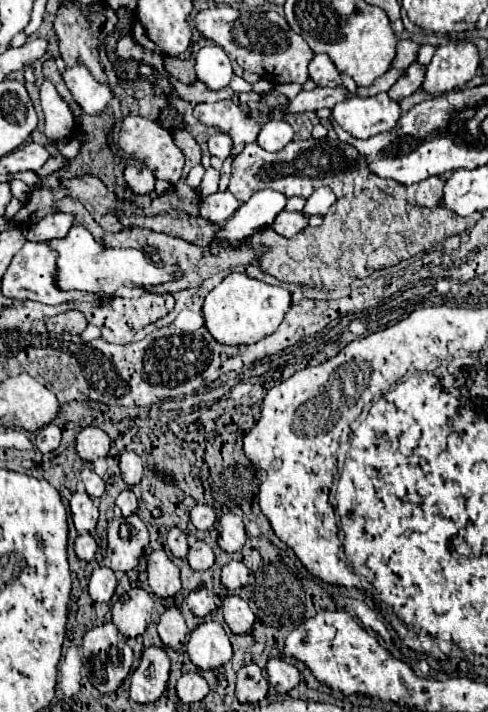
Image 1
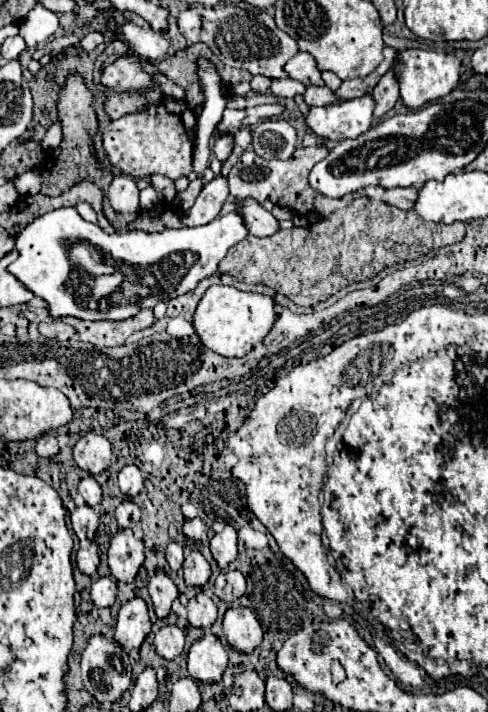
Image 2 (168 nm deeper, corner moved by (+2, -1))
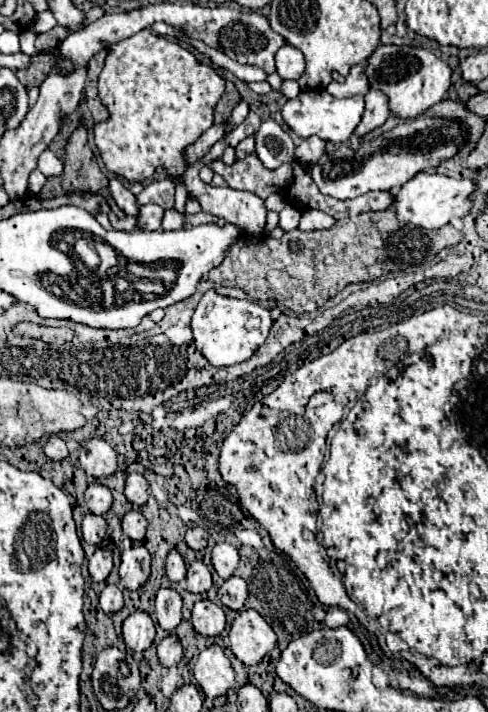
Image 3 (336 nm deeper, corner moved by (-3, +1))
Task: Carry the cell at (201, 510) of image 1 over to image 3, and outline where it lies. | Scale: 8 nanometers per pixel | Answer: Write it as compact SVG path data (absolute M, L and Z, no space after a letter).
M189 528L187 534L185 534L185 542L187 542L189 548L201 550L201 548L205 548L209 544L209 534L203 528Z

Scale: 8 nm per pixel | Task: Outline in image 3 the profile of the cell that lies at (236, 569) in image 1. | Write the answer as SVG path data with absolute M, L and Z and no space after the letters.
M233 574L219 586L219 600L231 610L241 610L247 600L247 582L241 576Z

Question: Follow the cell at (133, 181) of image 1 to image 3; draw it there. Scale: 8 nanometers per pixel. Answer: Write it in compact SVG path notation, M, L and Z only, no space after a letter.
M113 178L111 182L109 182L109 190L111 190L111 196L113 196L113 200L117 202L117 206L125 212L125 214L129 214L129 216L137 216L139 214L139 202L137 202L137 196L129 190L129 188L125 188L125 184L119 180L119 178Z

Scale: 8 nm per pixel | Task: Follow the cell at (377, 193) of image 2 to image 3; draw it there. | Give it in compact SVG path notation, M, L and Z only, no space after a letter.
M249 154L243 160L237 160L233 166L225 166L221 160L215 160L211 164L211 168L215 174L221 174L233 190L247 190L247 192L261 196L263 200L269 194L277 192L287 200L287 204L295 204L297 208L303 208L303 210L323 210L329 216L333 216L335 220L349 218L351 214L369 212L369 210L387 210L395 202L395 196L391 192L371 192L371 194L359 196L355 200L333 200L319 192L319 188L315 186L313 178L311 178L311 168L299 160L293 160L291 164L283 164L275 170L269 170L263 166L263 162L257 158L257 154Z

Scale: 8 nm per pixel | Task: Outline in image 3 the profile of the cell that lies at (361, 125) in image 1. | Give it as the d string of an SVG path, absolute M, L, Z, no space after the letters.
M309 90L309 92L301 92L299 98L289 100L283 108L283 120L289 124L289 128L301 136L301 138L309 138L309 136L319 136L321 140L329 140L335 144L347 142L355 128L361 122L361 116L365 112L365 100L363 96L351 96L351 98L333 98L327 90Z

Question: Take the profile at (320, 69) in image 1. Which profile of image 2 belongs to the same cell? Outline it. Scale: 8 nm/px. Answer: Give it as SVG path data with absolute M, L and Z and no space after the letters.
M298 52L296 56L292 56L284 64L284 70L292 80L302 82L304 86L324 86L320 70L316 68L316 62L308 52Z

